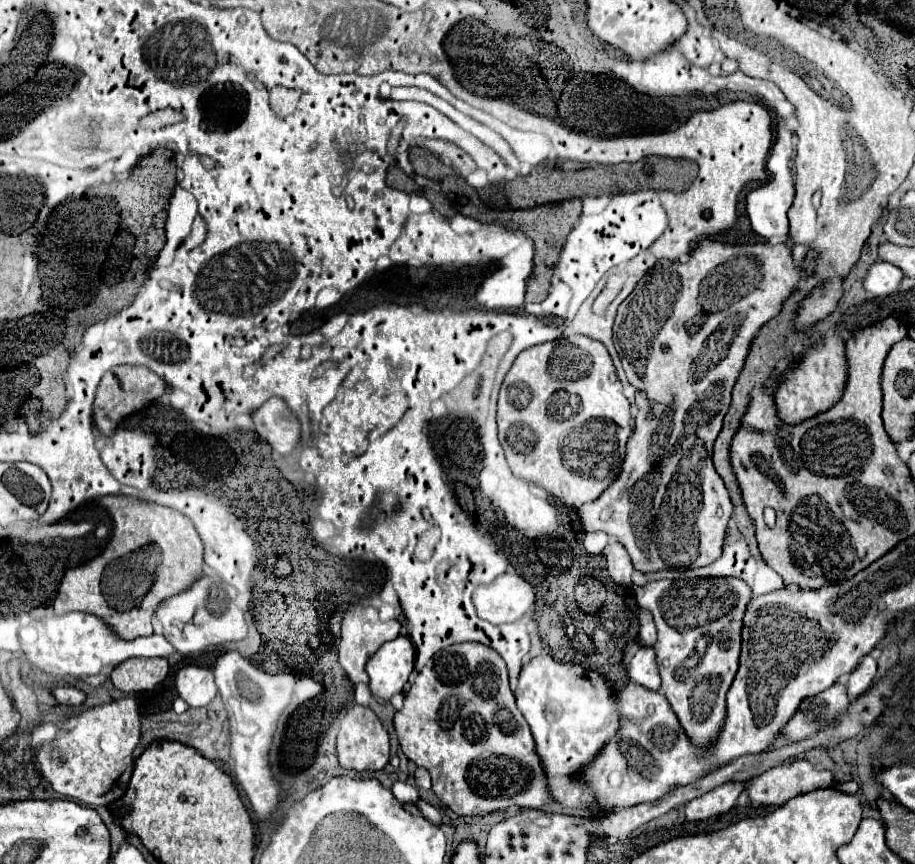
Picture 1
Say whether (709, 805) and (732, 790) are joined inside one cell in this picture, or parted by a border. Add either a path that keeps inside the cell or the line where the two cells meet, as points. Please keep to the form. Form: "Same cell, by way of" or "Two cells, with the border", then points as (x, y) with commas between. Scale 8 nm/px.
Same cell, by way of (715, 795)

